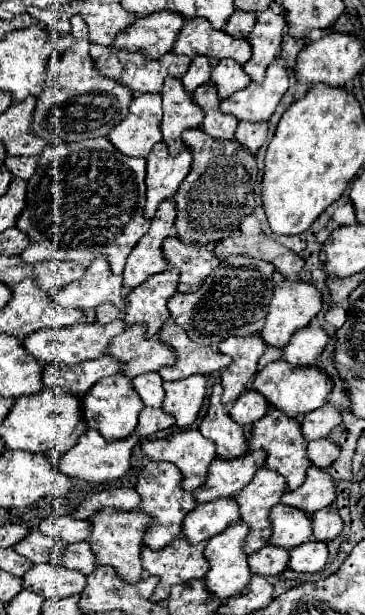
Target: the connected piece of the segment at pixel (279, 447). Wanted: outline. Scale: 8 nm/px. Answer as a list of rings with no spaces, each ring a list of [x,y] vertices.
[[[270,409],[260,421],[256,421],[252,429],[252,437],[250,437],[250,449],[264,449],[268,453],[266,467],[284,475],[292,491],[304,483],[306,471],[312,465],[306,459],[306,445],[308,443],[304,441],[304,435],[300,433],[300,423],[292,421],[292,417],[284,417],[280,409]]]

